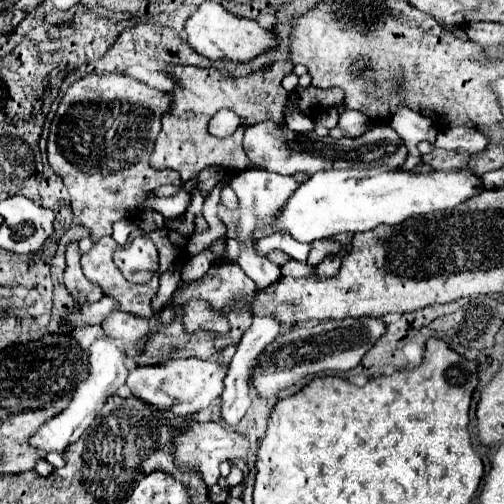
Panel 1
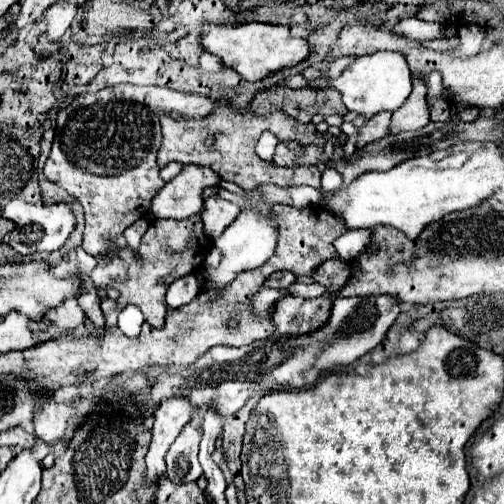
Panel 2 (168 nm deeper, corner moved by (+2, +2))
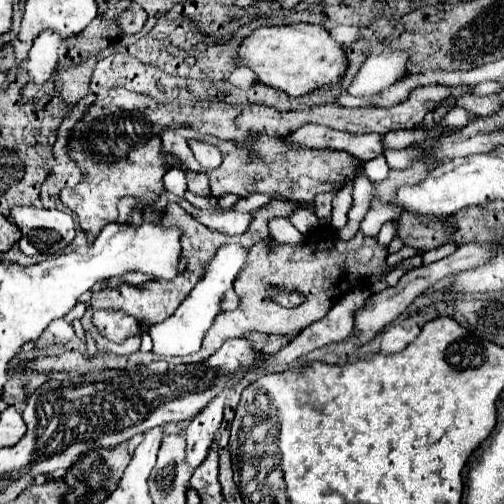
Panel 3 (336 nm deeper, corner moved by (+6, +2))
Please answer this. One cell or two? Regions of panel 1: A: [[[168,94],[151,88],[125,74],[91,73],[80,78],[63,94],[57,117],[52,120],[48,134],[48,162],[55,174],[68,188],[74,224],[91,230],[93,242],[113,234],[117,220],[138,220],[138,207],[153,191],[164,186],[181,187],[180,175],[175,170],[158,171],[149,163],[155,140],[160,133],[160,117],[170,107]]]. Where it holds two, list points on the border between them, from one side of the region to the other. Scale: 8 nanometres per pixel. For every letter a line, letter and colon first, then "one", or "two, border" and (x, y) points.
A: one

